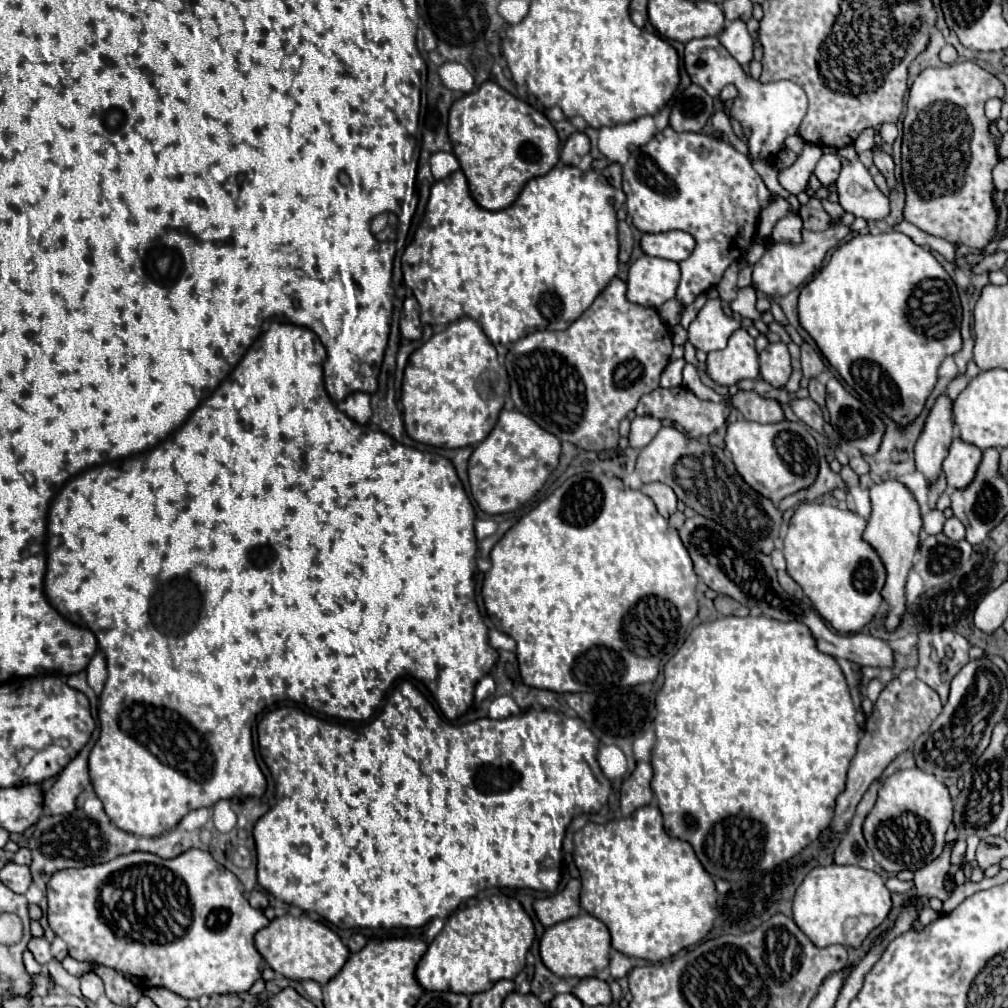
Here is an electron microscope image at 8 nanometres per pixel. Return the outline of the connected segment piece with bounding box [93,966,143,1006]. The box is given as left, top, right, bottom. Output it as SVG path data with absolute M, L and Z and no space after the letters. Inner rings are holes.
M95 966L93 968L95 974L101 976L101 980L105 982L105 994L111 1002L121 1004L121 1006L135 1006L137 1000L141 998L141 990L131 984L127 978L123 978L119 972L115 972L113 968L107 966Z

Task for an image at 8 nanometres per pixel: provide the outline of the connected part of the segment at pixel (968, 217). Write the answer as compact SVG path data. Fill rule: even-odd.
M961 62L943 68L923 70L909 92L907 106L917 110L917 118L911 122L911 128L903 134L903 162L901 176L905 186L905 208L903 218L931 236L949 240L951 244L963 244L969 248L983 250L997 236L997 206L993 202L993 168L999 162L997 140L989 132L989 120L983 112L983 106L989 98L1003 98L1005 88L999 78L983 70L975 62Z

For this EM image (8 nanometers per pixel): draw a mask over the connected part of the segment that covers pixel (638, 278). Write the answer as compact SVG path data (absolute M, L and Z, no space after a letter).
M643 254L629 268L627 298L641 306L659 308L675 298L679 286L679 264Z

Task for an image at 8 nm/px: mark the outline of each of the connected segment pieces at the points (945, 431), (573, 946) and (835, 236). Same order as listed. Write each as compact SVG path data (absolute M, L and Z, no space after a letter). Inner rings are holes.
M939 396L925 422L923 434L915 446L917 470L929 480L929 484L937 482L951 440L953 440L951 400L947 396Z
M587 912L547 928L541 938L543 964L559 978L597 976L609 964L609 952L611 952L611 936L607 926Z
M831 224L823 232L809 232L801 230L803 242L791 244L791 242L769 242L765 248L765 254L753 268L753 286L767 294L767 296L787 296L791 290L801 286L825 260L825 254L835 248L841 240L845 240L851 234L851 226L845 224Z

